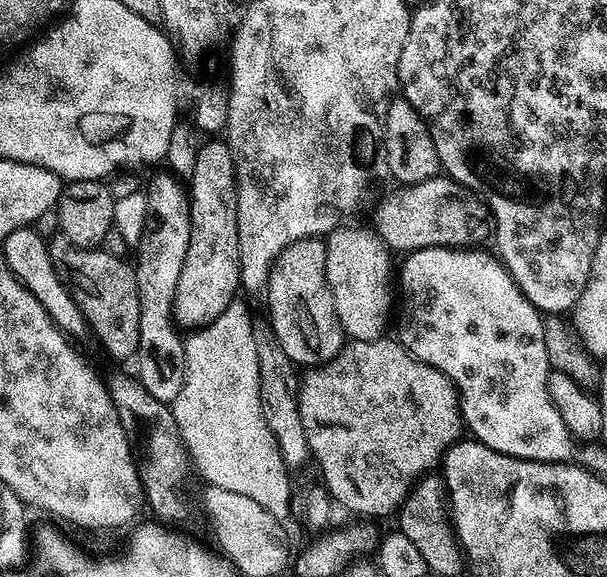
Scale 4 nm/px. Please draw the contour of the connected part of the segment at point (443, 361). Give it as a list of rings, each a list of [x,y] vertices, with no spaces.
[[[464,247],[460,248],[419,248],[416,252],[408,253],[404,257],[405,260],[401,264],[401,298],[399,294],[399,304],[401,300],[401,313],[396,313],[395,316],[395,324],[397,320],[397,332],[395,332],[396,339],[400,340],[401,344],[405,349],[407,349],[411,355],[414,356],[419,362],[423,362],[424,364],[429,364],[433,368],[437,368],[442,372],[444,376],[446,376],[453,385],[457,387],[457,395],[461,401],[461,419],[463,421],[464,427],[466,429],[469,428],[471,431],[472,439],[478,440],[480,444],[486,444],[488,448],[491,450],[495,450],[499,454],[507,454],[508,456],[514,456],[515,458],[523,458],[524,460],[538,460],[539,462],[543,462],[544,464],[552,464],[554,462],[569,462],[574,459],[573,456],[573,447],[575,447],[575,441],[572,436],[570,436],[568,430],[565,426],[563,426],[563,420],[561,415],[557,410],[555,410],[555,406],[551,402],[549,395],[547,394],[547,378],[550,374],[550,366],[548,362],[547,349],[543,342],[543,328],[544,328],[544,319],[542,313],[538,312],[537,307],[533,305],[528,298],[525,297],[524,294],[519,290],[519,286],[513,281],[513,275],[505,269],[504,264],[501,263],[500,259],[492,251],[489,252],[477,252],[481,250],[466,250]]]

